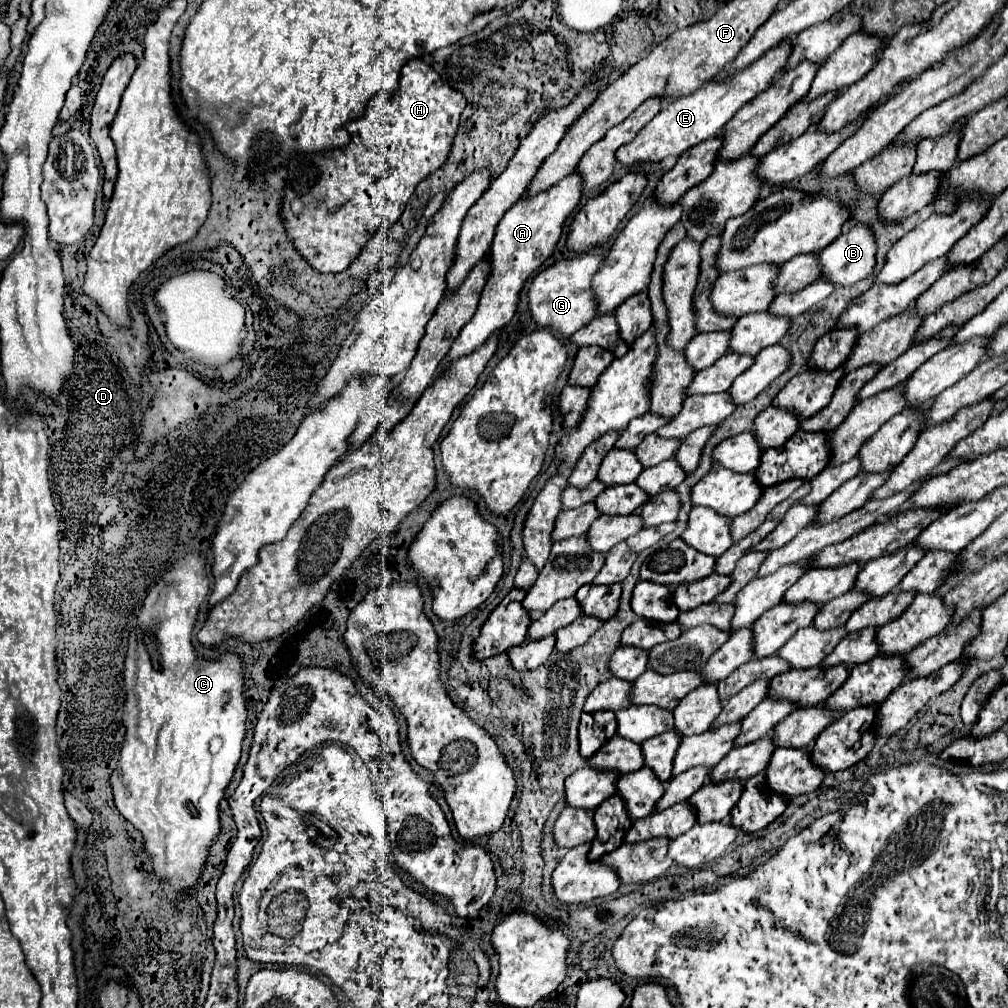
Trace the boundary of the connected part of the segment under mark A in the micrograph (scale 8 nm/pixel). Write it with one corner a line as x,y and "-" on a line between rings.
573,170
569,176
561,178
561,182
555,182
553,186
549,186
547,190
543,190
539,194
535,194
535,196
525,194
519,202
515,202
515,206
511,206
505,212
505,216
501,218
501,222
497,226
493,244
489,248
491,274
481,292
479,308
477,308
475,316
463,326
457,340
453,342
453,346
447,354
447,362
471,354
475,348
479,348
483,342
487,342
487,338
495,330
503,328
515,316
517,304
519,304
519,294
521,294
527,278
553,254
553,250
561,238
565,220
569,218
569,214
581,200
581,184
583,184
581,172

